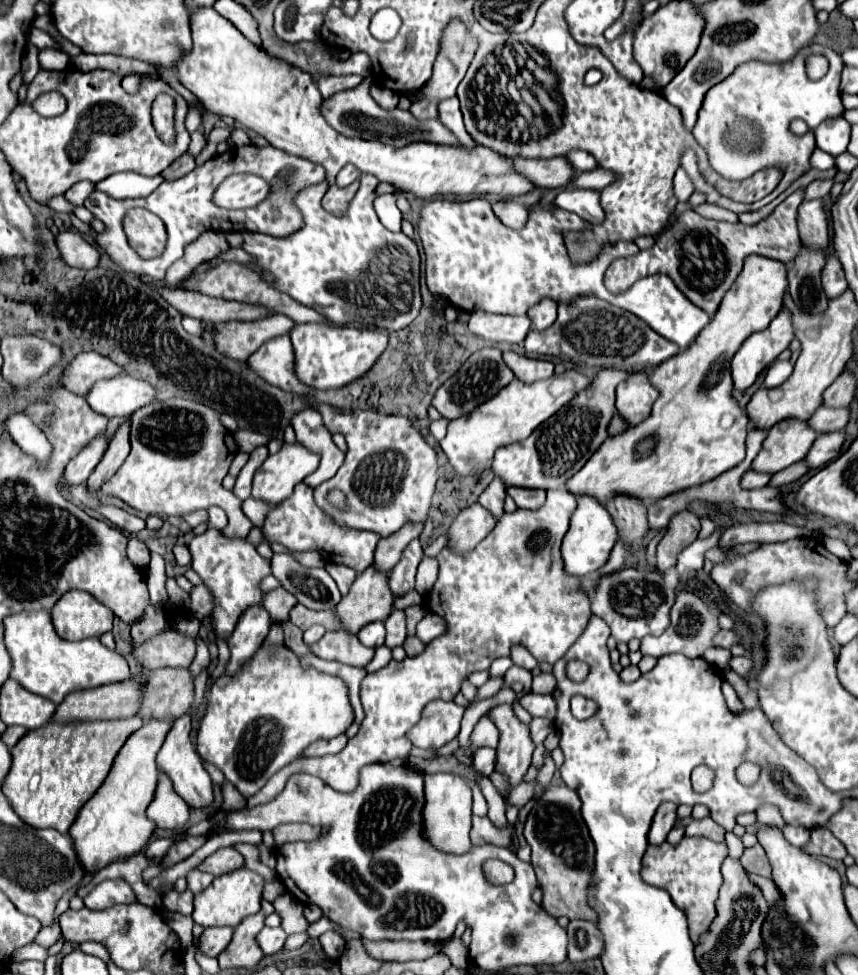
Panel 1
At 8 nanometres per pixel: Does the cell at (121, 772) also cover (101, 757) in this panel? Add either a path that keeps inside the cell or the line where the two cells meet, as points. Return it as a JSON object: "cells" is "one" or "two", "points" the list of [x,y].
{"cells":"two","points":[[68,832],[85,802],[88,802],[93,797],[93,794],[103,785],[119,750],[127,741],[127,738],[141,728],[145,720]]}

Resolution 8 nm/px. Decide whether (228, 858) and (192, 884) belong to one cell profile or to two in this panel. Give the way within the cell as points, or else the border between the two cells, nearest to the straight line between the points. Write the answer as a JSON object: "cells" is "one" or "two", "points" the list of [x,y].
{"cells":"two","points":[[195,869],[196,871],[208,872],[209,874],[212,874],[216,877]]}

